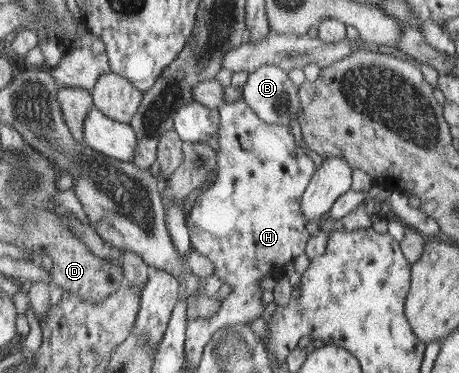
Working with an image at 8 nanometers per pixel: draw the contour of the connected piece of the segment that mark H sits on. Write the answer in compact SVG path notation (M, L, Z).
M241 99L232 101L232 103L225 102L222 103L217 109L219 112L219 133L217 133L217 143L218 143L218 152L216 152L217 157L217 173L215 173L215 180L205 191L202 191L200 195L195 199L195 202L190 209L189 220L186 224L189 234L189 244L191 249L195 250L197 253L200 253L203 257L206 257L210 264L213 265L212 271L221 280L222 283L228 285L231 288L231 292L221 301L218 310L218 317L222 321L222 325L232 326L235 323L245 323L251 321L254 318L262 315L262 305L260 305L260 291L258 291L258 285L262 277L268 276L268 273L272 271L280 271L280 267L290 261L294 260L294 257L298 257L302 251L304 251L304 245L308 241L308 233L304 229L304 215L300 212L299 201L303 195L303 191L306 189L308 182L311 179L311 175L315 171L314 163L306 156L301 149L298 149L294 145L294 139L292 135L288 133L288 127L285 125L277 124L267 124L259 118L252 111L251 107L248 107L248 104L245 104Z

